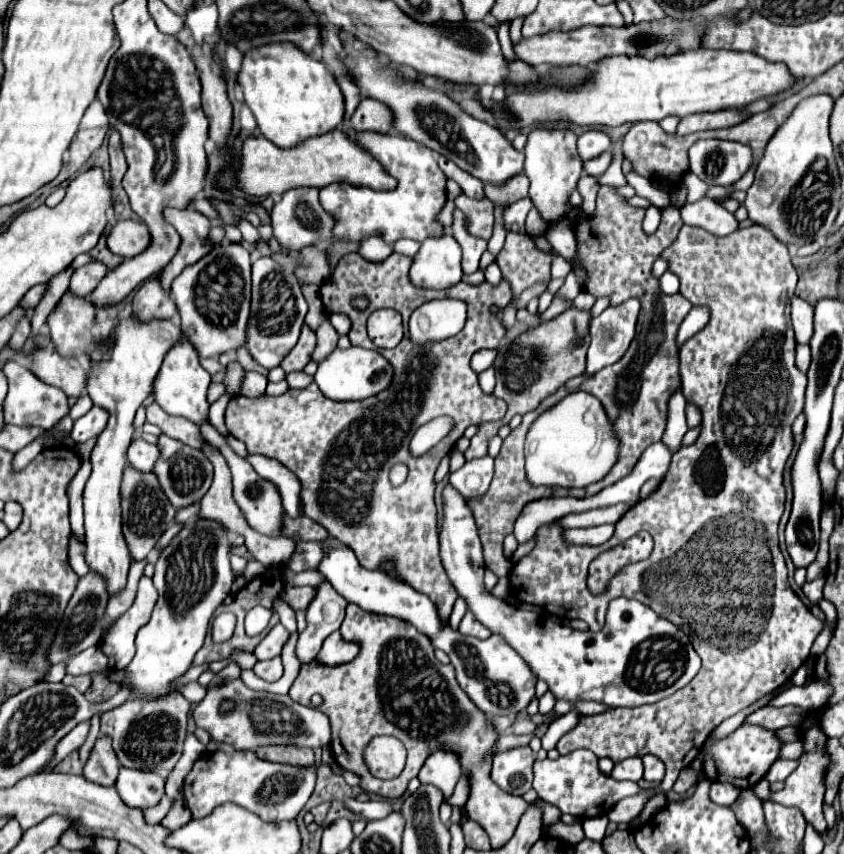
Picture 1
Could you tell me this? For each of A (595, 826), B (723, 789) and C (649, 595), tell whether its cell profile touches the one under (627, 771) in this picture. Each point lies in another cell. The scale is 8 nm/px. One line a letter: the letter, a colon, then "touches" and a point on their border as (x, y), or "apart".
A: apart
B: apart
C: touches (628, 757)

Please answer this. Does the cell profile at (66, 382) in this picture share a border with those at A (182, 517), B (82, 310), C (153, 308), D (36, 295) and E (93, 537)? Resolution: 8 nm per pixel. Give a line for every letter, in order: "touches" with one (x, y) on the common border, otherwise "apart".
A: apart
B: touches (61, 354)
C: apart
D: apart
E: touches (86, 379)

